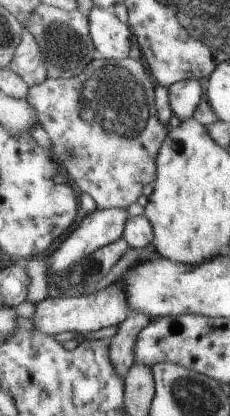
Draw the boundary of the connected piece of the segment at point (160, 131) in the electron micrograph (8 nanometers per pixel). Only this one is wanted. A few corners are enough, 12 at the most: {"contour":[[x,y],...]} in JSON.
{"contour":[[144,60],[29,88],[96,211],[156,181],[170,131]]}

